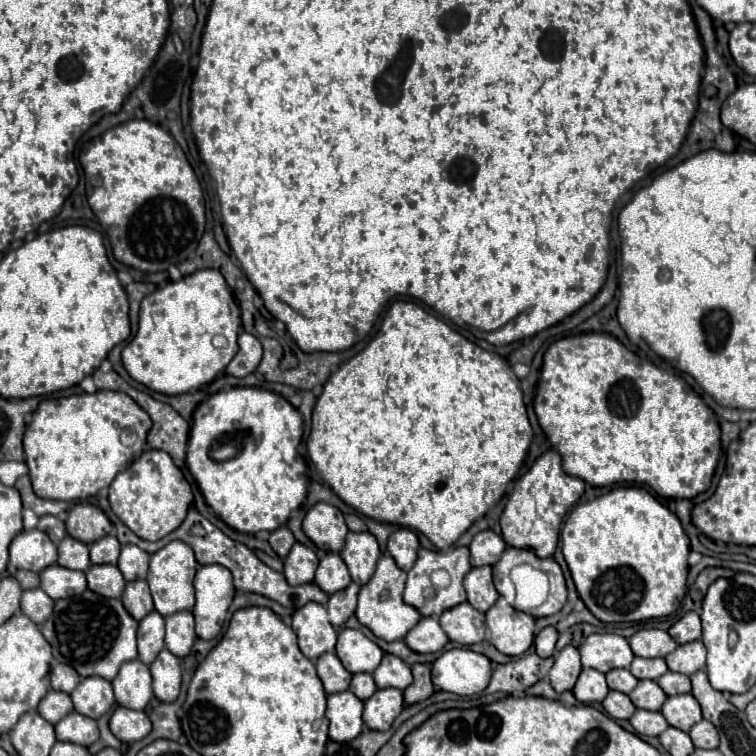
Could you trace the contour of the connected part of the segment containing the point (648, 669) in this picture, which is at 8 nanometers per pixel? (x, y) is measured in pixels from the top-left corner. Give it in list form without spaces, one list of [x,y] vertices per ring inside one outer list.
[[[635,657],[629,671],[637,677],[637,679],[653,679],[657,681],[663,673],[667,673],[667,663],[665,659],[643,659],[643,657]]]

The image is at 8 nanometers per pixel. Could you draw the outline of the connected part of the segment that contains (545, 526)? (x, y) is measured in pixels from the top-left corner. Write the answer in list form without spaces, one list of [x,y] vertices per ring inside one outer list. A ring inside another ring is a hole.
[[[557,451],[543,453],[535,465],[515,481],[513,491],[509,495],[507,507],[501,515],[501,535],[507,547],[529,549],[539,555],[539,559],[553,557],[555,547],[559,543],[559,529],[563,517],[583,495],[585,483],[579,477],[571,477],[561,469],[561,455]]]

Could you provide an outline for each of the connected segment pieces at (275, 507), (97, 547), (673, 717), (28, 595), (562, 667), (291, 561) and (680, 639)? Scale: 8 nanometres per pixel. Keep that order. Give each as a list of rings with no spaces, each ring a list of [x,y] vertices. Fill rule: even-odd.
[[[233,387],[195,409],[187,467],[207,505],[229,527],[241,533],[275,531],[307,497],[307,465],[297,451],[301,437],[303,417],[285,397],[259,387]],[[219,439],[233,447],[233,455],[221,461],[211,457],[211,445]]]
[[[107,535],[89,545],[89,559],[93,565],[103,565],[103,563],[115,565],[119,559],[119,551],[121,551],[121,543],[117,541],[117,537]]]
[[[691,693],[667,697],[661,713],[671,727],[677,727],[681,731],[689,731],[697,721],[701,721],[701,707]]]
[[[27,589],[21,597],[21,611],[37,625],[41,625],[53,611],[53,599],[43,589]]]
[[[567,645],[563,651],[559,651],[559,655],[555,657],[555,665],[549,671],[551,687],[559,693],[571,691],[579,673],[581,673],[579,651],[577,651],[577,647]]]
[[[295,543],[291,553],[285,559],[283,575],[285,575],[287,583],[291,583],[291,585],[311,583],[313,575],[315,575],[315,569],[317,569],[317,563],[319,563],[319,559],[309,547],[305,547],[301,543]]]
[[[695,611],[685,613],[685,615],[669,629],[669,635],[671,635],[679,645],[701,639],[701,619],[699,619],[699,615],[697,615]]]

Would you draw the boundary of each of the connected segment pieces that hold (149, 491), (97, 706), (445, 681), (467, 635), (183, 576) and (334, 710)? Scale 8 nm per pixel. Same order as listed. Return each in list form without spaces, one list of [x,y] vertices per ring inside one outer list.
[[[147,449],[137,461],[121,471],[109,487],[109,503],[113,513],[141,539],[159,541],[175,531],[193,503],[193,493],[181,469],[173,463],[169,453]]]
[[[83,677],[77,689],[71,693],[71,699],[75,711],[91,719],[99,719],[115,703],[111,683],[101,677]]]
[[[465,647],[445,651],[431,667],[434,690],[475,695],[481,693],[491,679],[491,661]]]
[[[461,603],[439,617],[439,623],[451,641],[475,645],[485,637],[485,615],[469,603]]]
[[[171,541],[161,551],[151,555],[147,583],[149,583],[151,595],[153,595],[157,613],[167,617],[167,615],[173,615],[177,611],[193,609],[193,605],[195,605],[195,591],[193,591],[195,571],[197,571],[195,555],[193,555],[191,547],[187,547],[183,541]]]
[[[351,691],[327,697],[327,719],[331,721],[331,741],[349,743],[363,729],[363,701]]]

